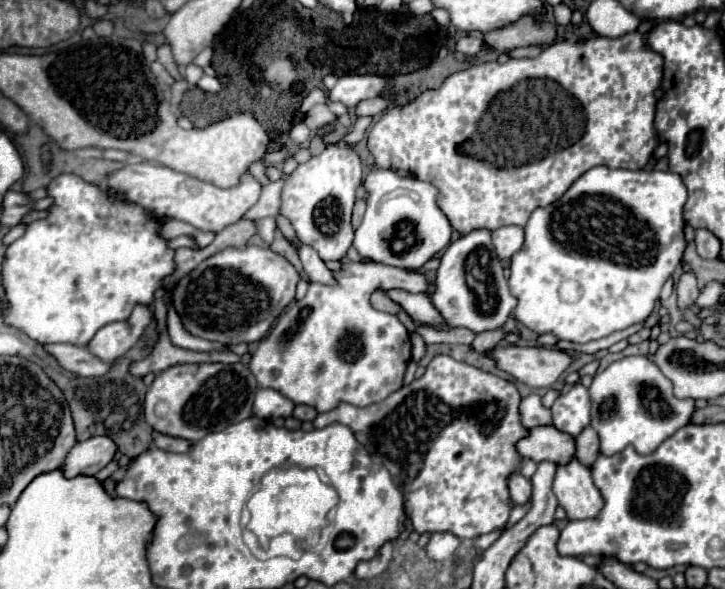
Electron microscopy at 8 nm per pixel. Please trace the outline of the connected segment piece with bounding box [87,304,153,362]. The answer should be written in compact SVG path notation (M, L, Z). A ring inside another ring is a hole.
M137 304L137 308L133 308L129 320L107 324L93 336L93 340L87 344L87 348L97 358L101 358L105 362L115 362L131 346L137 344L137 340L143 336L143 332L151 324L151 320L153 320L153 310L145 308L145 304Z

